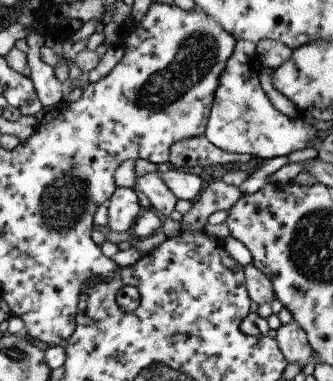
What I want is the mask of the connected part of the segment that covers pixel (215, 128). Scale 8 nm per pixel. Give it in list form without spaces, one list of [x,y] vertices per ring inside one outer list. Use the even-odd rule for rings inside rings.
[[[237,41],[219,77],[219,87],[212,100],[204,137],[227,153],[244,153],[259,162],[268,162],[278,156],[289,155],[315,145],[317,130],[300,116],[289,119],[273,108],[259,85],[259,70],[262,68],[256,58],[255,45],[248,41]]]

